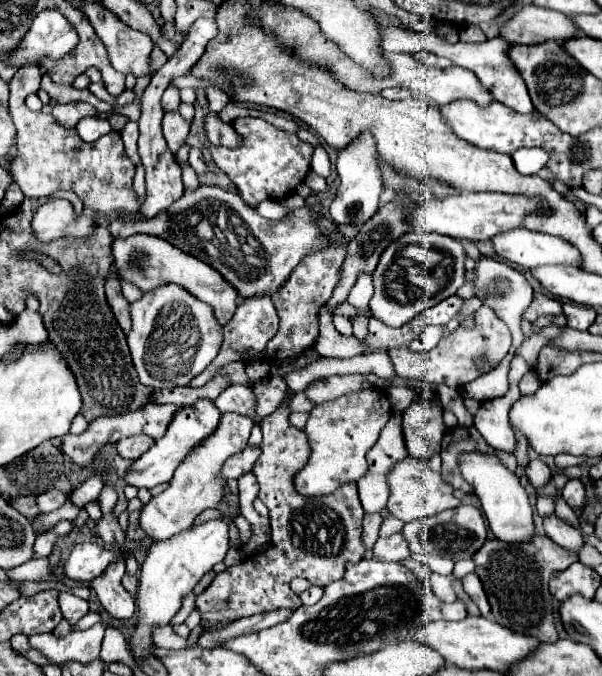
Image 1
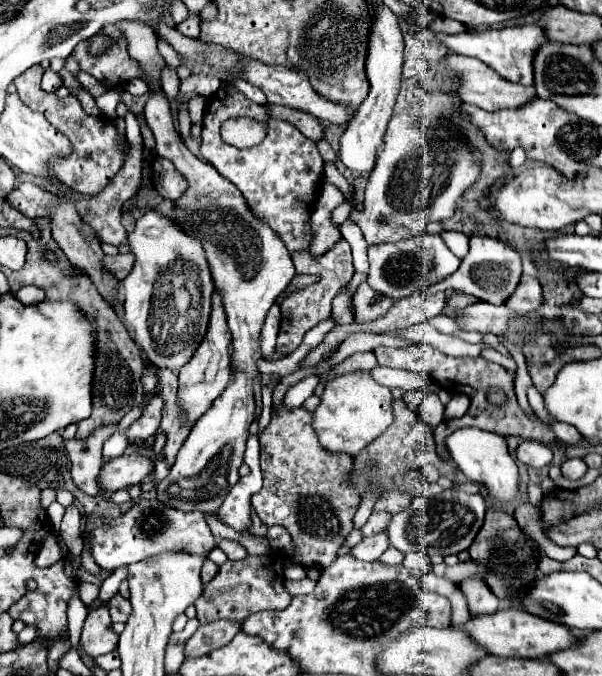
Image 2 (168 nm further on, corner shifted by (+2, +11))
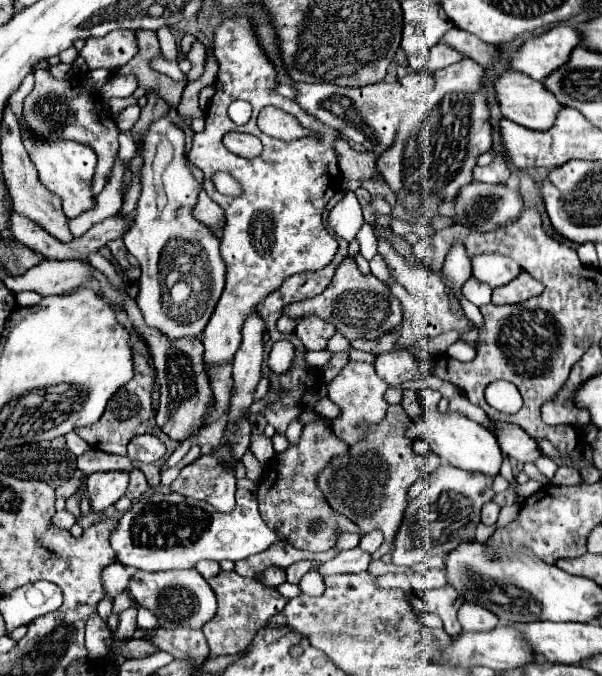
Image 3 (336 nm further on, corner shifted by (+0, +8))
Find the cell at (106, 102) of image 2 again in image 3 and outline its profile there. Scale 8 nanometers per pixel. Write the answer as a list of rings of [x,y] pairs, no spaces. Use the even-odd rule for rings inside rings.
[[[110,76],[108,82],[102,86],[100,94],[104,98],[126,98],[132,96],[134,90],[138,88],[136,76]]]

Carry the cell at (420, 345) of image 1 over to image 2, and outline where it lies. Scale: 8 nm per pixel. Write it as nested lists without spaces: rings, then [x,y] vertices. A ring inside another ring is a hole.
[[[456,291],[450,299],[448,299],[448,305],[446,305],[446,311],[456,311],[456,309],[464,309],[466,305],[470,303],[476,303],[478,299],[472,297],[472,295],[466,295],[466,293],[460,293]]]

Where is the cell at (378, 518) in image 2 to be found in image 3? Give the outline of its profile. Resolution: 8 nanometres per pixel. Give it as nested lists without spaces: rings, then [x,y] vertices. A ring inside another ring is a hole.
[[[374,530],[374,532],[370,532],[370,534],[364,534],[364,536],[362,536],[362,540],[360,540],[360,548],[362,548],[362,550],[366,550],[366,552],[370,552],[370,554],[374,554],[374,552],[380,548],[380,544],[382,544],[382,542],[384,542],[382,532]]]

